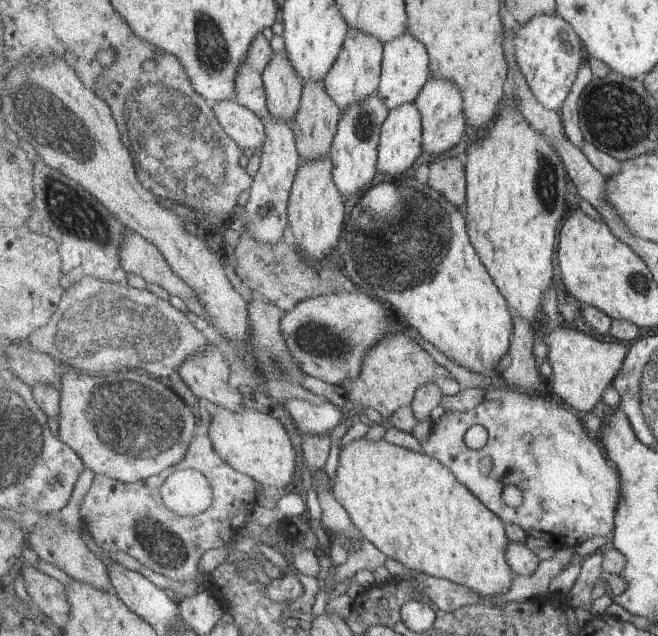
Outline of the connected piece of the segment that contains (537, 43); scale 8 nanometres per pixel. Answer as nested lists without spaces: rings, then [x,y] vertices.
[[[559,12],[551,16],[535,16],[525,26],[518,26],[514,44],[520,70],[533,96],[549,111],[561,112],[577,80],[579,68],[588,58],[575,28],[561,18]]]

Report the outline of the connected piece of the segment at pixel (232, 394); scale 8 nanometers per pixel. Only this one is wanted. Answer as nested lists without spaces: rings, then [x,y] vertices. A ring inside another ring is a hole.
[[[209,344],[205,352],[184,360],[178,374],[197,398],[214,403],[218,408],[237,411],[243,406],[243,396],[229,384],[232,372],[229,366],[221,350]]]

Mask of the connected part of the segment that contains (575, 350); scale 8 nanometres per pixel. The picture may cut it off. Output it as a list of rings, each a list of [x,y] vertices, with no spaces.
[[[564,319],[545,340],[548,343],[548,360],[554,377],[548,392],[560,397],[576,411],[598,412],[603,392],[615,380],[617,372],[621,372],[630,348],[625,348],[621,342],[601,342],[590,334],[576,330]]]

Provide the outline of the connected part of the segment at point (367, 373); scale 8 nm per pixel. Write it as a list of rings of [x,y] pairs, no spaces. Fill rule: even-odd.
[[[403,330],[387,334],[371,352],[369,352],[361,376],[357,380],[345,380],[342,387],[349,392],[349,398],[357,402],[361,408],[373,408],[385,420],[401,410],[412,408],[417,390],[425,384],[437,384],[444,396],[457,395],[461,392],[459,382],[451,376],[451,372],[441,366],[437,354],[431,348],[422,348]]]

